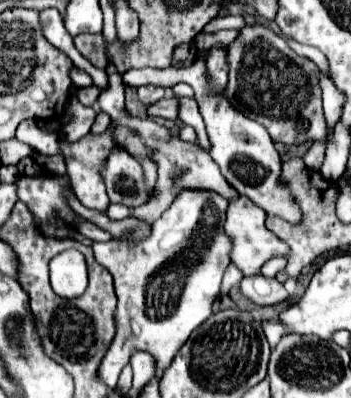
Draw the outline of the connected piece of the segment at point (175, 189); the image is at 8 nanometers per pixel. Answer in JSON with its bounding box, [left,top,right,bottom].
[97,66,239,224]

